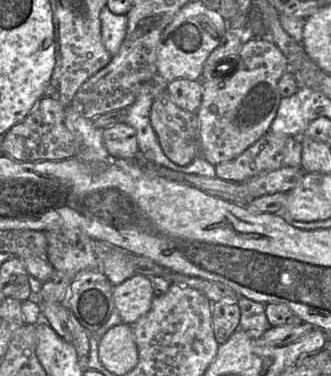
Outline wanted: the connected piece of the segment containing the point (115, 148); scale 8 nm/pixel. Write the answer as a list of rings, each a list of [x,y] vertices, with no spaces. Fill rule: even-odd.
[[[117,123],[102,131],[104,146],[112,159],[131,159],[139,153],[136,130],[127,123]]]

